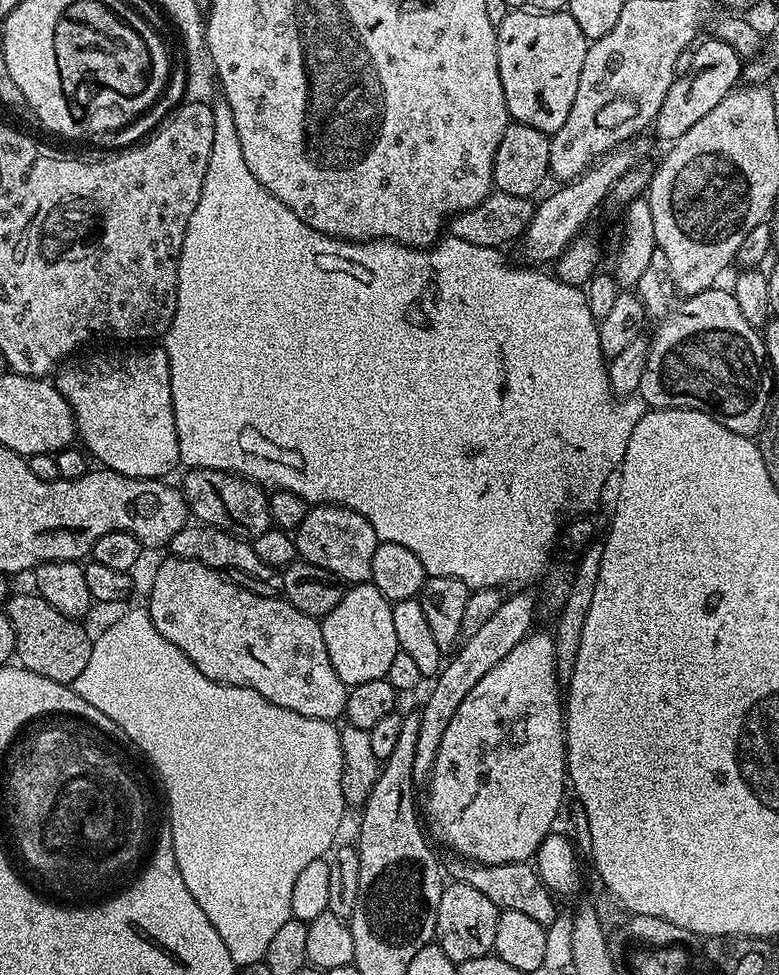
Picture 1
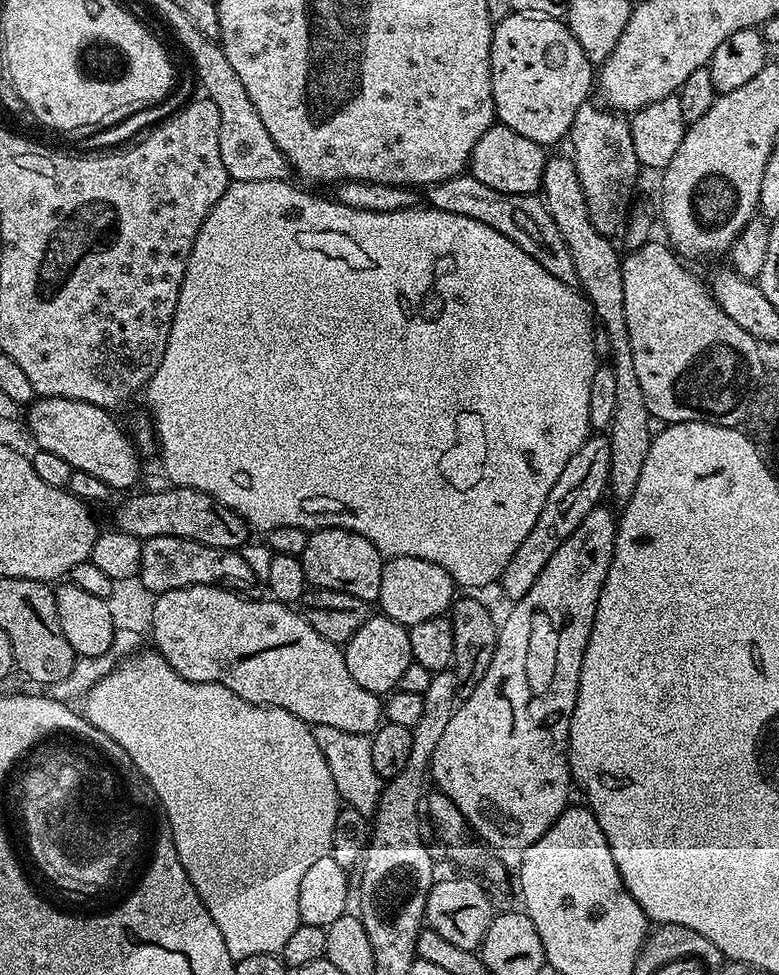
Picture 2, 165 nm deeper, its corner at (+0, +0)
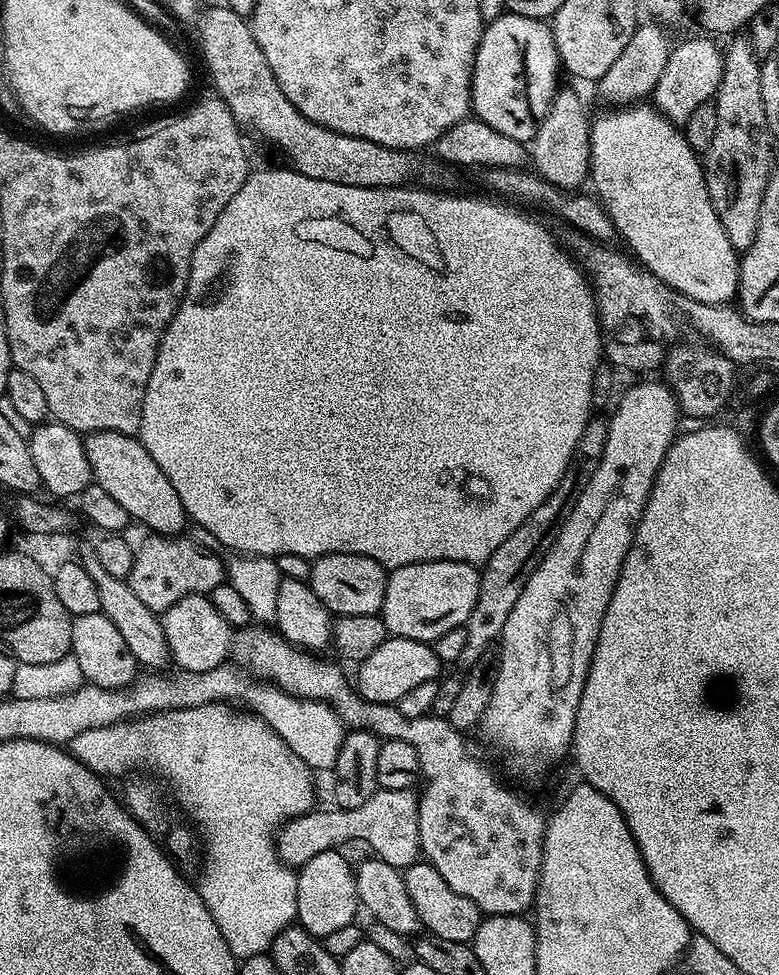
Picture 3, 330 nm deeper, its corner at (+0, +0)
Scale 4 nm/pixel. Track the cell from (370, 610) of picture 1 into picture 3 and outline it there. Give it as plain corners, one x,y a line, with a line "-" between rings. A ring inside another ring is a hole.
389,635
388,640
382,642
378,650
374,650
374,654
359,661
357,668
360,669
356,672
356,680
354,676
354,687
363,700
375,704
395,705
398,698
402,698
402,694
406,694
422,682
436,680
442,672
440,659
431,643
393,635

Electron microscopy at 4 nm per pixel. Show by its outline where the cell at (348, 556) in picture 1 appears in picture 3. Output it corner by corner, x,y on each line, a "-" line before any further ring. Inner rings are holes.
326,554
312,560
308,585
318,594
318,602
328,608
333,617
374,616
386,598
388,572
374,558
362,554

